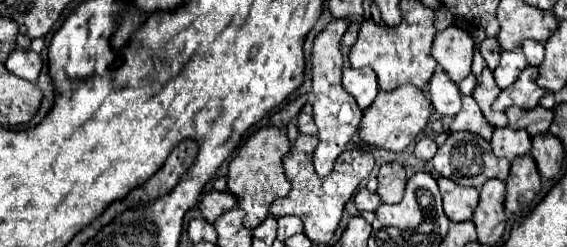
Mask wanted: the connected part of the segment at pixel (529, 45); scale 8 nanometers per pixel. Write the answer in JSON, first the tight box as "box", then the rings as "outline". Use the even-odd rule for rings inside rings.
{"box":[522,40,544,66],"outline":[[[524,40],[522,50],[526,54],[526,60],[530,66],[540,66],[544,60],[544,44],[542,42],[532,42],[532,40]]]}

